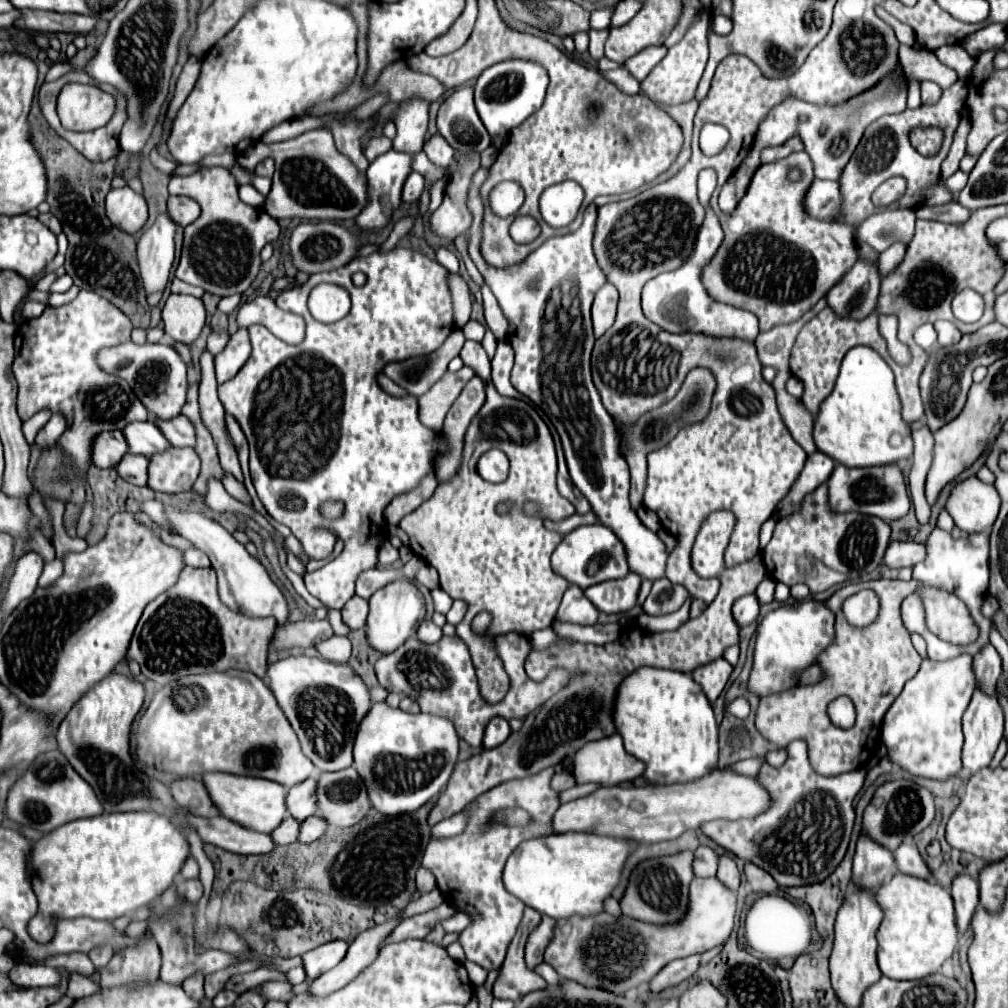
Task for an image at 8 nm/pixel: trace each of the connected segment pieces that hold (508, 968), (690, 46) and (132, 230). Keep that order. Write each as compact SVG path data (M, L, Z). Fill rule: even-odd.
M527 906L523 912L523 920L507 948L507 956L501 966L501 974L493 984L495 998L507 998L507 1000L517 1002L521 996L547 986L547 982L539 974L529 970L523 960L525 942L527 942L529 934L539 926L539 922L541 922L541 914Z
M703 8L695 20L691 22L689 30L685 32L683 40L669 48L667 56L651 70L651 74L641 82L641 88L651 100L663 102L663 104L681 104L695 98L697 84L701 80L701 74L705 70L709 48L707 48L707 34L709 34L709 12Z
M129 186L111 190L107 194L105 206L109 220L129 234L137 234L147 222L147 202Z

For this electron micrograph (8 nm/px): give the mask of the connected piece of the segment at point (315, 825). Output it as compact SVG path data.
M311 816L311 818L307 818L307 820L301 824L299 840L301 840L301 842L313 842L313 840L319 840L325 832L327 832L325 820L321 820L319 816Z

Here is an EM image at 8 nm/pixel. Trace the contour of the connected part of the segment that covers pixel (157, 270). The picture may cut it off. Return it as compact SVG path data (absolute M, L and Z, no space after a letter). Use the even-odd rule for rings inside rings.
M159 212L149 228L143 228L137 242L137 260L147 294L163 290L173 266L177 224L167 212Z

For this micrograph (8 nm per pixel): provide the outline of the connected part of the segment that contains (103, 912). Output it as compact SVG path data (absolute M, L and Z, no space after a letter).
M113 812L73 820L45 834L33 848L33 890L39 900L39 914L29 922L27 930L41 944L47 944L55 936L55 926L49 926L55 916L115 920L151 904L173 884L189 858L189 842L183 832L167 816L157 816L155 812Z

